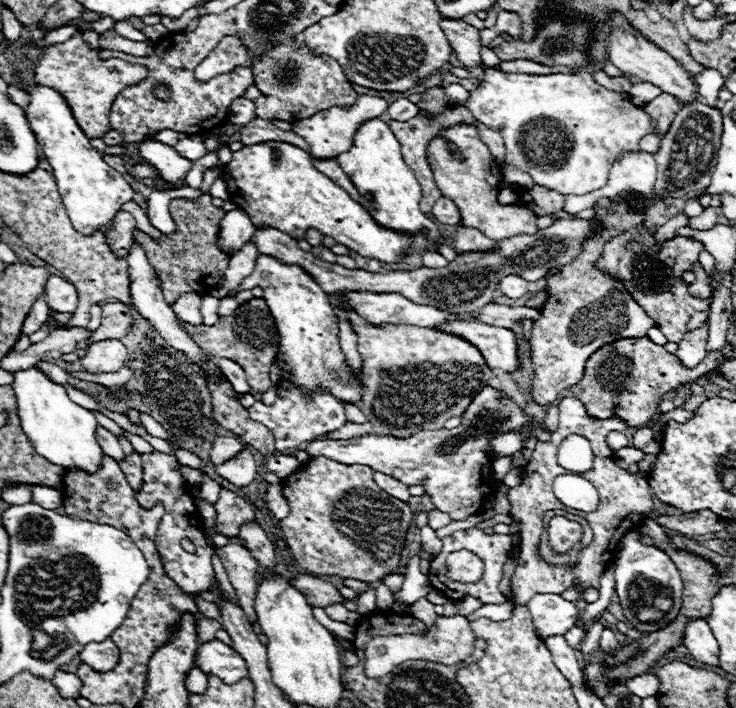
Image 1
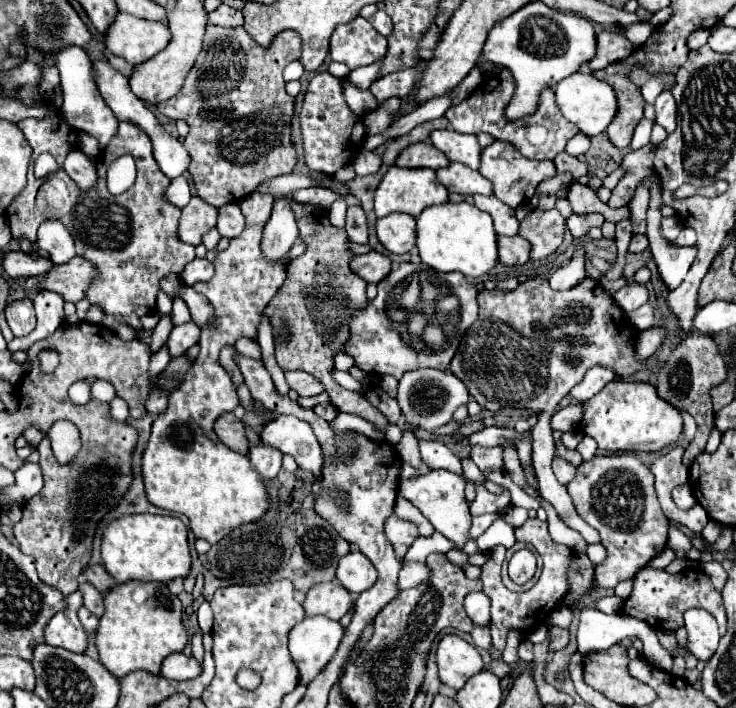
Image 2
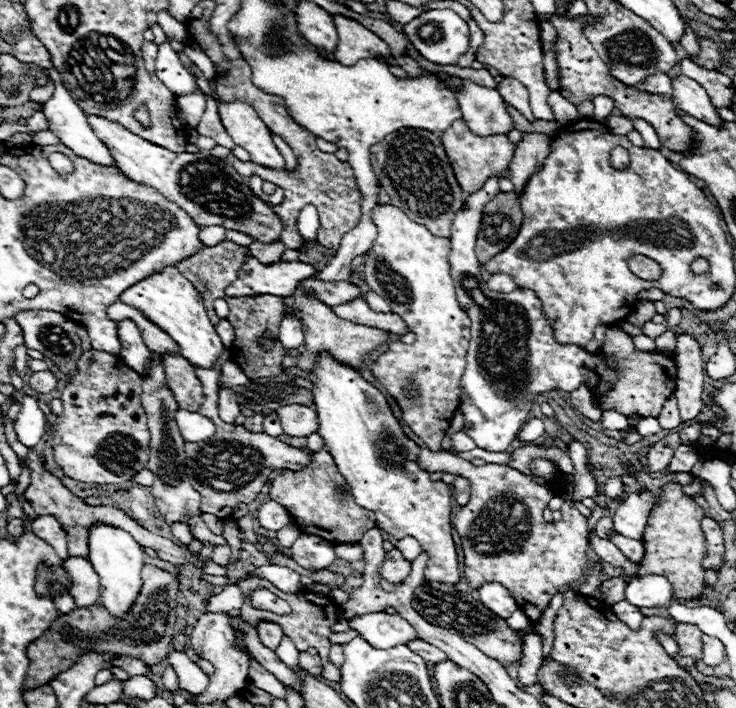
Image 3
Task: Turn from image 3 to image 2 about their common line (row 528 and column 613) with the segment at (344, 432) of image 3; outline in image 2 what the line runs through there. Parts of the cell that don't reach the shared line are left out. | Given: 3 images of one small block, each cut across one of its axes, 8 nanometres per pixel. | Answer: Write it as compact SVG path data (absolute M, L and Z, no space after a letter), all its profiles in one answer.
M610 382L602 388L602 392L598 392L584 406L586 406L586 412L580 422L582 432L594 438L598 448L606 452L628 452L628 450L630 452L658 452L670 444L676 444L684 428L680 412L668 402L664 402L662 398L658 398L656 388L648 382Z

